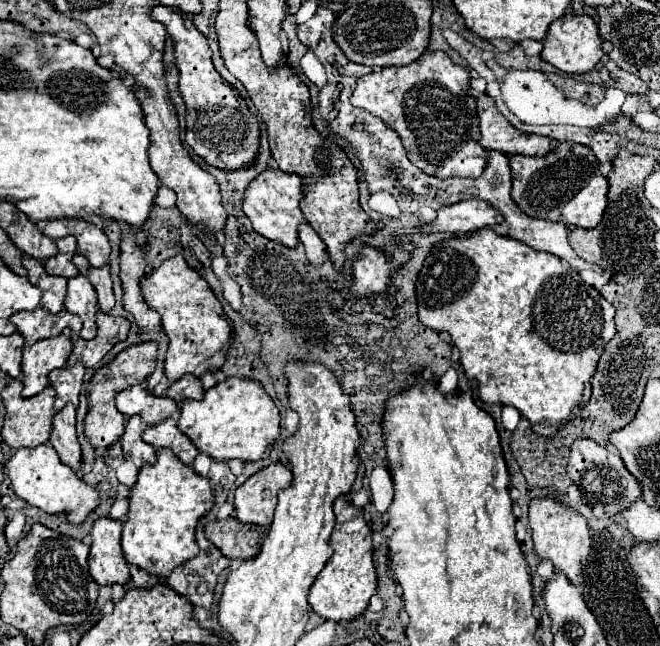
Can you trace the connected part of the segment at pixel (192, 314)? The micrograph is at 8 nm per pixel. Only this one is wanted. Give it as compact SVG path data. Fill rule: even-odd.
M184 256L164 260L160 268L154 268L150 276L142 280L142 292L146 302L162 316L162 328L170 338L170 346L164 360L164 372L168 382L176 382L184 374L202 378L206 372L218 372L226 360L232 344L232 326L226 320L220 300L210 286L186 264Z

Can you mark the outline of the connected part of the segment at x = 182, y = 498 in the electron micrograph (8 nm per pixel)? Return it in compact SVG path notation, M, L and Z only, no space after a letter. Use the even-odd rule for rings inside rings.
M160 450L156 466L146 464L130 492L128 520L122 530L126 560L144 572L168 578L168 574L198 554L196 524L214 506L210 480L182 464L170 450Z

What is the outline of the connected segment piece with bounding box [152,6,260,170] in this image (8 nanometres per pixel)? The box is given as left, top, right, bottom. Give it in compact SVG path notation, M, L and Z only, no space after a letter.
M154 6L152 8L152 18L162 22L170 34L170 38L174 40L174 54L176 54L176 68L180 72L180 92L182 98L188 106L186 110L186 144L210 166L220 168L220 170L242 170L242 168L250 168L256 162L258 156L258 146L260 146L260 122L258 116L254 116L244 98L216 72L214 64L212 64L212 52L208 46L208 40L204 34L200 34L196 30L196 26L192 24L192 18L184 16L182 12L174 10L174 8L166 8L166 6Z

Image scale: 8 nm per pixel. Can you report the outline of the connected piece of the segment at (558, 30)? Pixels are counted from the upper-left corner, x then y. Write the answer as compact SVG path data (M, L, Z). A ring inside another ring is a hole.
M564 14L562 18L554 20L548 28L548 36L544 38L542 60L556 66L566 74L584 74L590 72L602 58L602 38L598 34L598 26L590 16L580 14Z

